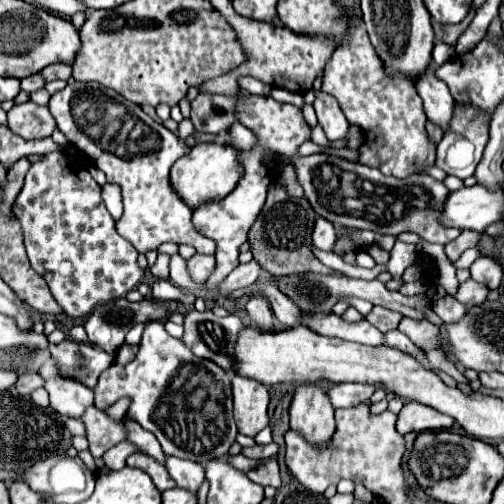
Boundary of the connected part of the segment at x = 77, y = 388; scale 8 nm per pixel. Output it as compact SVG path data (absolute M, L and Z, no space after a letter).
M51 358L39 372L47 382L45 388L51 396L51 408L67 418L81 418L83 412L93 406L93 390L77 380L63 380Z

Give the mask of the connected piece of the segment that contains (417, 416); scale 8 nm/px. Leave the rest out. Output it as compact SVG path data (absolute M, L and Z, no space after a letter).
M409 400L403 404L397 420L399 434L407 432L423 432L423 430L445 430L453 426L453 418L437 412L435 408L429 408L421 402Z

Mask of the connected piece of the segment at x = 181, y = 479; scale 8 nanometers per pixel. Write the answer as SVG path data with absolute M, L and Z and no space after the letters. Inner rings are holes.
M169 456L165 460L165 466L167 466L171 478L177 482L177 486L185 488L189 492L197 492L205 480L203 466L191 462L191 460L179 460L175 456Z

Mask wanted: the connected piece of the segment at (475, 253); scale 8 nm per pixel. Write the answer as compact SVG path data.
M471 248L471 250L467 250L467 252L461 256L459 262L455 262L455 268L469 268L479 256L481 256L481 252L479 252L477 248Z

